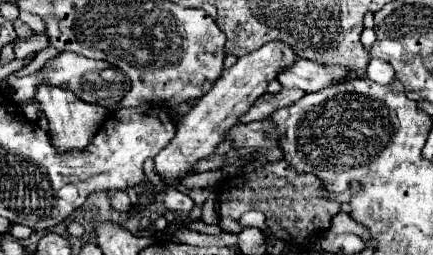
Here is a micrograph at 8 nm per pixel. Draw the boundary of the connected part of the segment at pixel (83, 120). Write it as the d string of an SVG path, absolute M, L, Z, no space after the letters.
M41 83L37 85L37 95L35 99L41 105L41 111L45 113L47 121L49 121L49 133L53 139L53 145L59 151L69 151L69 149L85 149L95 133L95 127L101 125L101 121L107 115L107 109L101 105L93 105L93 103L85 103L81 101L71 89L63 89L57 85L49 85L49 83Z

